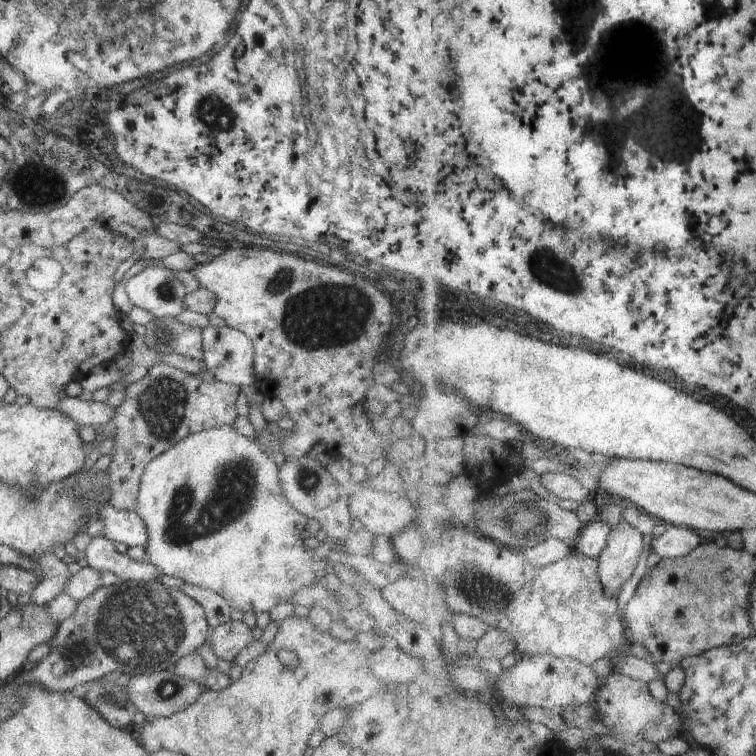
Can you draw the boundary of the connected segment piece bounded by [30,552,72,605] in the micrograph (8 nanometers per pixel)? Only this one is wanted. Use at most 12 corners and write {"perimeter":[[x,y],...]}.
{"perimeter":[[54,552],[35,561],[44,574],[30,603],[45,605],[64,593],[72,577]]}

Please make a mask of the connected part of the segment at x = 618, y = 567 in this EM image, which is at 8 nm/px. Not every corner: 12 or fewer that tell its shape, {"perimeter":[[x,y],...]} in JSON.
{"perimeter":[[612,526],[600,559],[608,596],[620,596],[644,554],[644,534]]}

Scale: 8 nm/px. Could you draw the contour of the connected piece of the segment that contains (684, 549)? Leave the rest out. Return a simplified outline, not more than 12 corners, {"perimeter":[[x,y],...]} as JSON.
{"perimeter":[[671,525],[653,551],[674,560],[692,554],[704,539],[694,529]]}

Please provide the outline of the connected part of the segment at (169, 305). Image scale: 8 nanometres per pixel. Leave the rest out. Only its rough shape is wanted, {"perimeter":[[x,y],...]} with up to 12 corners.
{"perimeter":[[161,264],[130,277],[129,302],[154,317],[175,318],[188,294]]}

